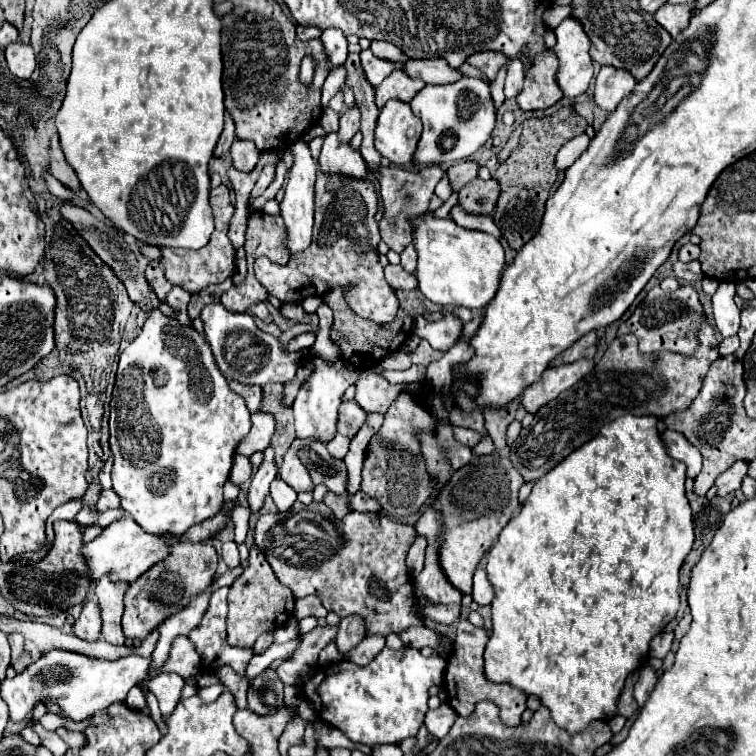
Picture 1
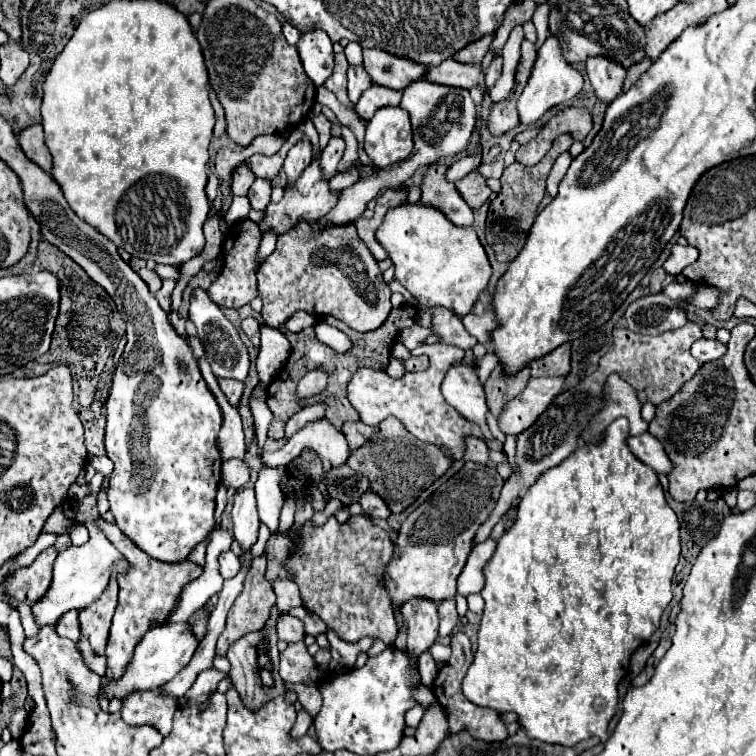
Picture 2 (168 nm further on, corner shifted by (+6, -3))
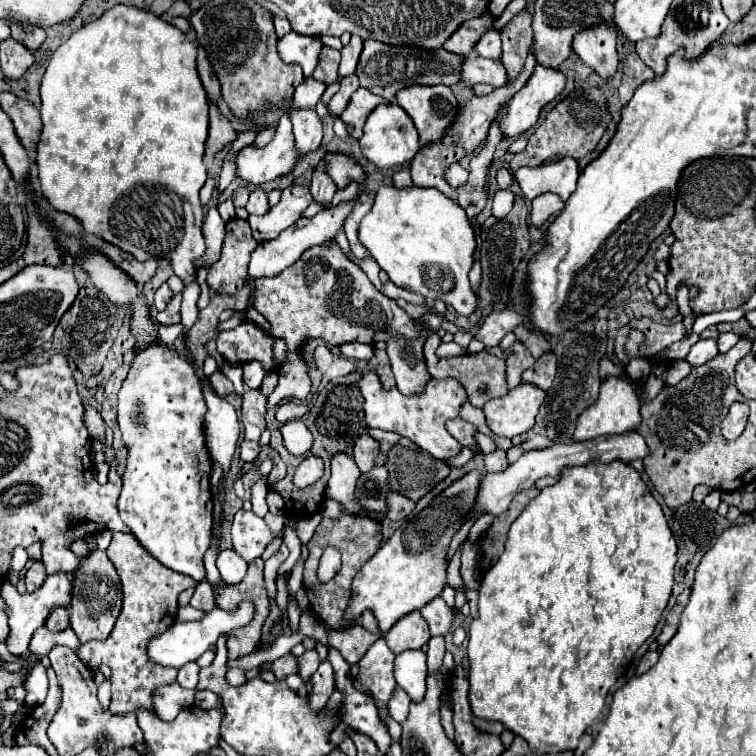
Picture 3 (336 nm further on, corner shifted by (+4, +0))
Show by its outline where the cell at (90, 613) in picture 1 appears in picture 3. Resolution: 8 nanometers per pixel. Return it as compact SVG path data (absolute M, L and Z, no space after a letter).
M64 607L54 609L54 611L50 613L50 617L46 619L46 627L48 627L50 631L54 631L54 633L66 631L66 629L70 627L70 613L68 613Z

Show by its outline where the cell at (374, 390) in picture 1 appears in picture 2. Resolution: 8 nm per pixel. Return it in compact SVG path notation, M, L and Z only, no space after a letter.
M430 344L430 346L422 346L424 352L430 352L430 366L424 372L408 372L404 378L394 380L390 378L386 372L382 370L372 370L372 368L360 368L352 380L348 382L348 400L350 404L356 408L356 412L360 414L360 420L368 426L378 426L384 418L394 416L398 418L406 430L410 434L414 434L418 440L426 442L426 444L436 444L436 446L444 446L450 450L454 460L462 460L464 456L464 440L468 436L486 440L480 426L466 420L464 416L460 416L456 412L456 408L452 408L442 392L440 392L440 384L450 368L450 364L454 360L462 360L464 358L464 350L456 348L456 346L448 346L448 344Z

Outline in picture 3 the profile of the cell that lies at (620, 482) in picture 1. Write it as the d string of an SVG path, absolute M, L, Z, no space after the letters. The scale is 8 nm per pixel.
M598 461L598 465L578 465L578 469L566 469L566 473L560 473L558 483L544 487L540 495L534 501L530 501L522 515L512 523L504 555L500 555L500 559L484 573L478 601L480 615L470 625L468 643L468 699L472 713L476 717L502 721L510 731L524 737L528 745L538 753L558 753L576 749L584 731L592 725L592 721L596 721L602 715L612 685L626 673L626 667L632 661L638 647L654 633L656 623L660 621L660 615L666 609L668 597L672 593L676 551L676 539L664 517L664 511L634 467L630 467L624 461L610 461L610 465L602 465L602 461Z

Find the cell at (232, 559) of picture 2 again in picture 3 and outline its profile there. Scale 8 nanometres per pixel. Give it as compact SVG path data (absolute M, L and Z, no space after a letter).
M224 549L224 551L218 553L216 567L218 567L222 579L228 585L234 585L234 583L238 583L238 581L244 579L246 569L248 569L248 563L234 549Z

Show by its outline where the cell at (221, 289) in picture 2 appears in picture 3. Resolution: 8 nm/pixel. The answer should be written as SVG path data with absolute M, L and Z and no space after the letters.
M236 217L230 219L226 223L226 239L222 245L222 255L220 261L214 263L208 273L208 285L216 293L236 295L246 283L246 265L256 245L258 243L250 233L250 223Z

